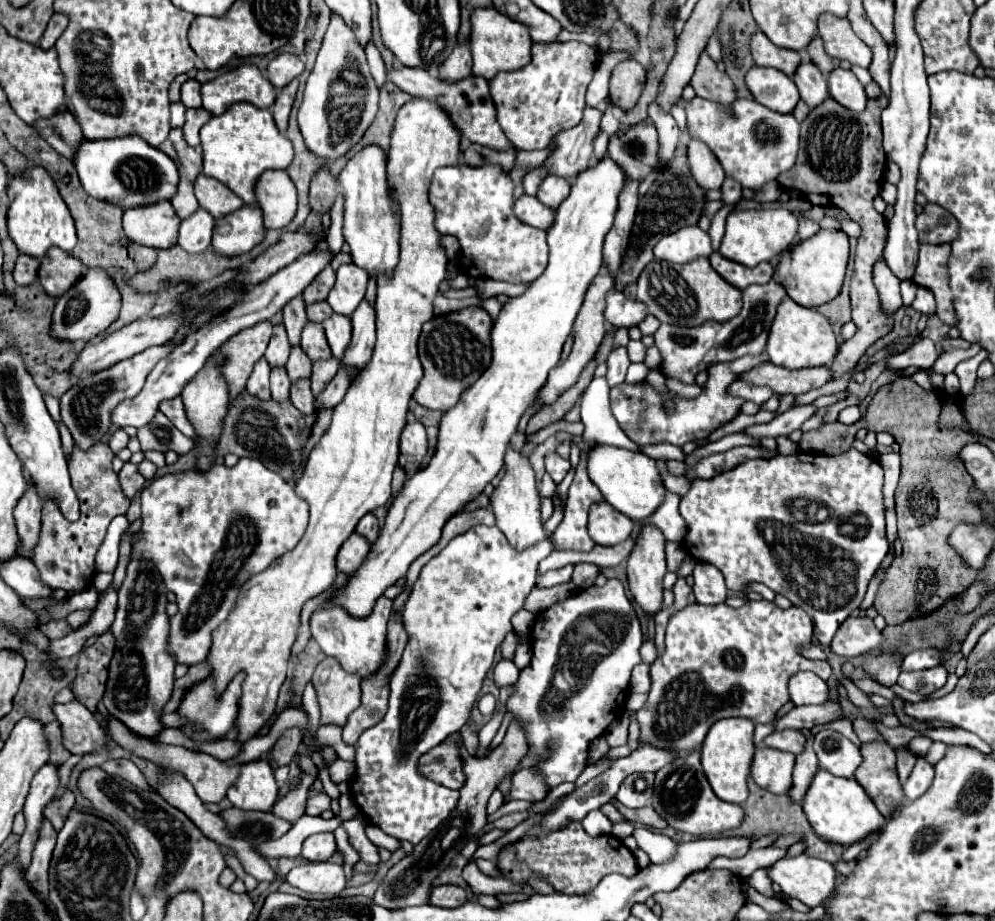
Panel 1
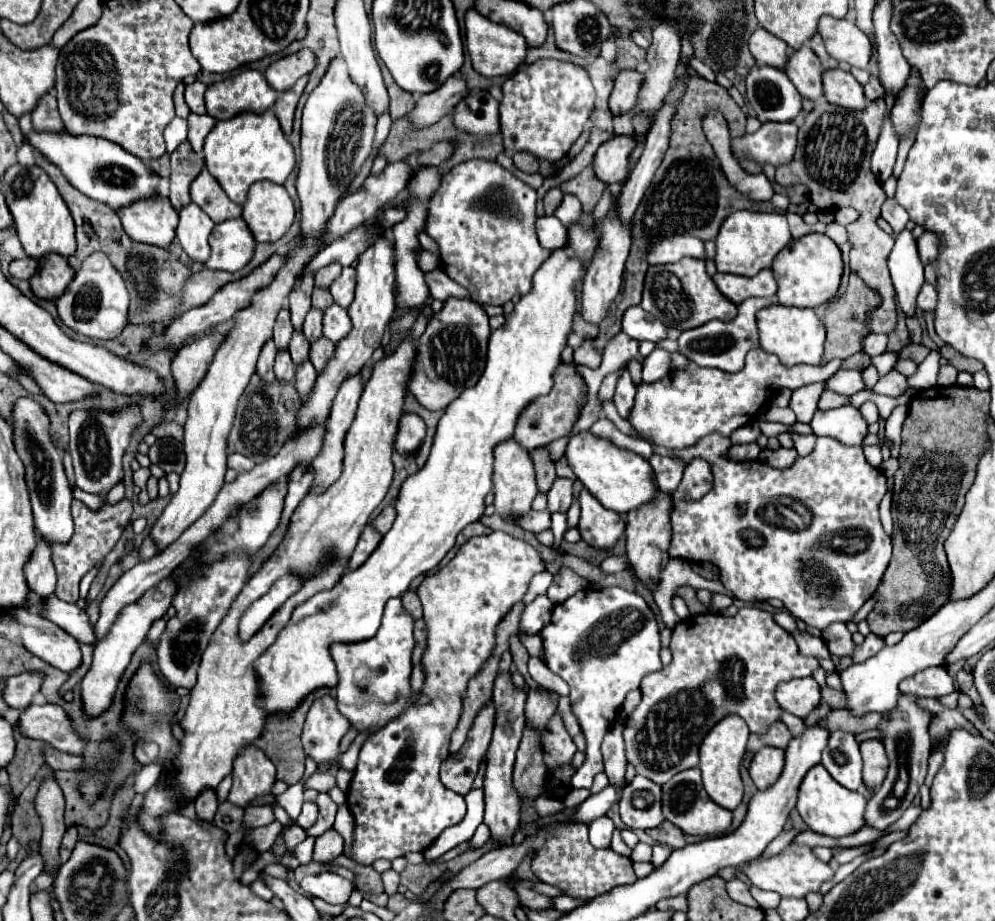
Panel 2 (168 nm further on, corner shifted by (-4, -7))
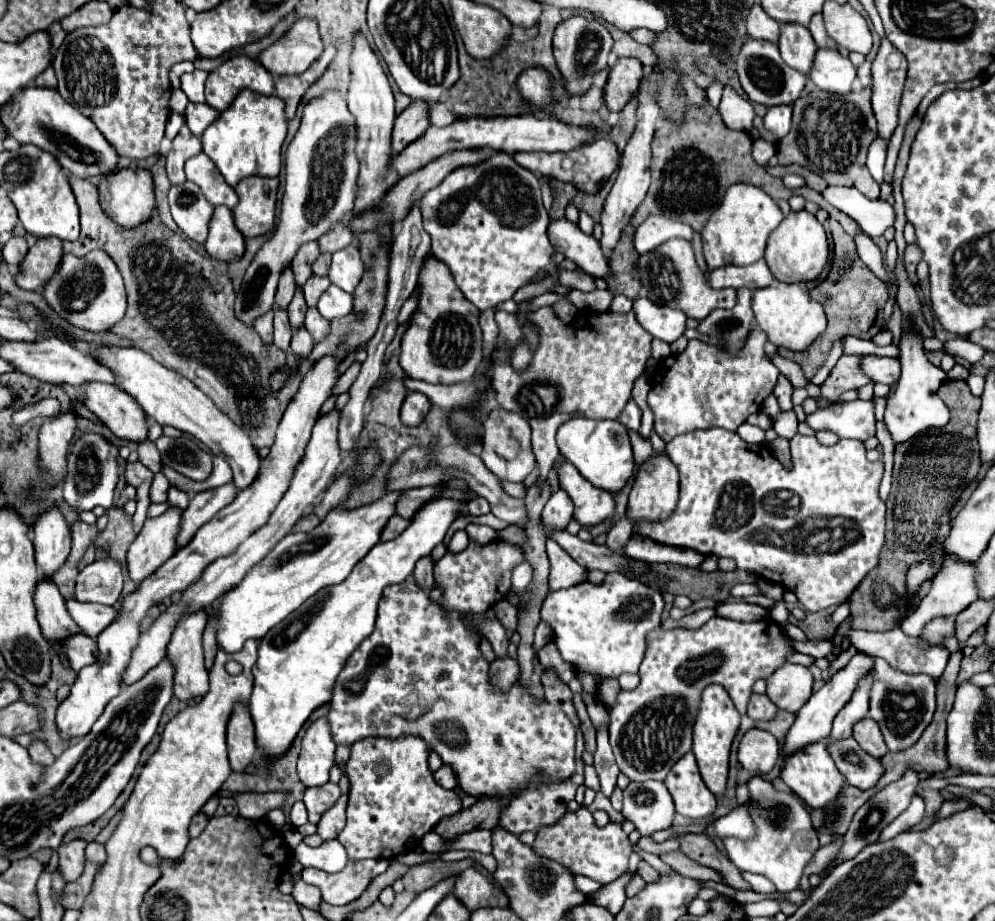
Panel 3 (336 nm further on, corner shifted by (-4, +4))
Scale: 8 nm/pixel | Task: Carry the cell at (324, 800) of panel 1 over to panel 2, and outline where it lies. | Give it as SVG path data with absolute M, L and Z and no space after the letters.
M306 802L306 804L302 806L302 812L300 812L296 824L298 824L300 828L308 830L308 828L316 822L316 816L318 816L318 806L316 806L314 802Z

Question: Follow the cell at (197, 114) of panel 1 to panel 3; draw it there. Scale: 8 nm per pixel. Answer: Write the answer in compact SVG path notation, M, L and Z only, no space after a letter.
M188 103L186 109L186 121L188 121L188 129L200 137L204 133L204 129L218 119L218 111L214 111L212 107L208 107L206 103Z

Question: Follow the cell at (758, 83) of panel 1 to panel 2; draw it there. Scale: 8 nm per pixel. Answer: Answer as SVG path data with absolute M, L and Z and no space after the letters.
M752 66L746 76L746 100L760 122L794 120L802 110L802 96L784 70L772 66Z

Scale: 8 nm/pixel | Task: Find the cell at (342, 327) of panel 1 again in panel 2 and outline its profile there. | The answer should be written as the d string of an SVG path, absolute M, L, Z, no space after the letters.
M332 304L330 310L324 310L324 336L328 340L338 344L350 330L352 330L352 322L346 308Z

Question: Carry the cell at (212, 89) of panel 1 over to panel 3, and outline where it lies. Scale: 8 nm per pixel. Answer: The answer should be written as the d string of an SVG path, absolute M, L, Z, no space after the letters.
M238 55L222 63L206 79L206 103L216 111L226 111L242 89L252 89L260 95L274 93L272 75L246 55Z

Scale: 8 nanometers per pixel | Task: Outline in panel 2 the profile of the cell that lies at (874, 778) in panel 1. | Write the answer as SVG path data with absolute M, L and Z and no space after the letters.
M864 740L860 742L860 752L864 760L864 784L870 788L878 788L886 778L886 770L888 770L884 744L878 740Z

